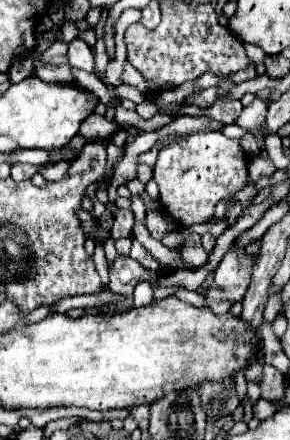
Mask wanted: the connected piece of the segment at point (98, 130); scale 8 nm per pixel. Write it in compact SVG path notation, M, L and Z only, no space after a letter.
M97 113L93 117L87 117L85 125L81 125L81 133L85 137L91 137L91 139L95 139L95 137L109 137L115 131L117 131L117 127L111 121L107 121L105 117L97 115Z

